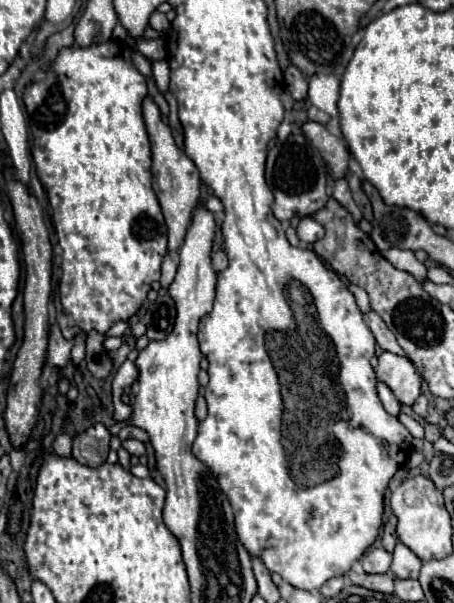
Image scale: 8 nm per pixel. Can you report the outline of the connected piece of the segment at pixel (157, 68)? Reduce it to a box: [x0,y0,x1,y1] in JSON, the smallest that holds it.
[153,60,169,92]

